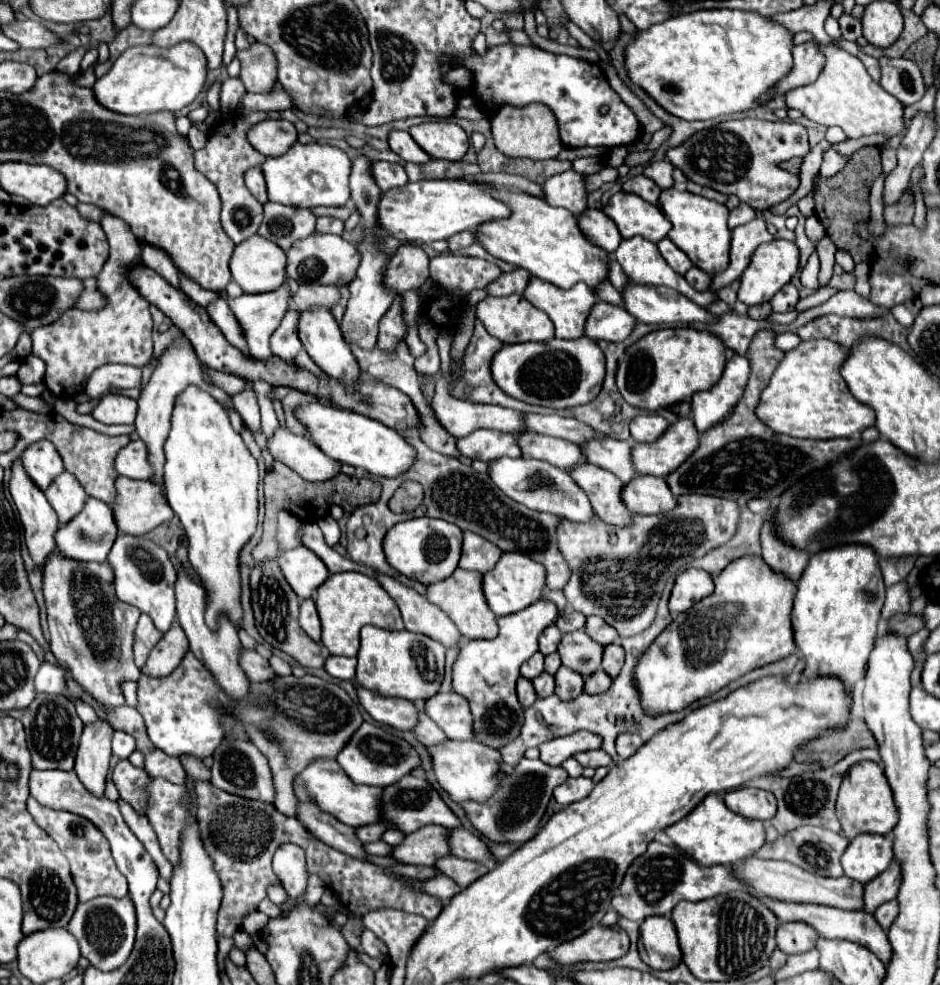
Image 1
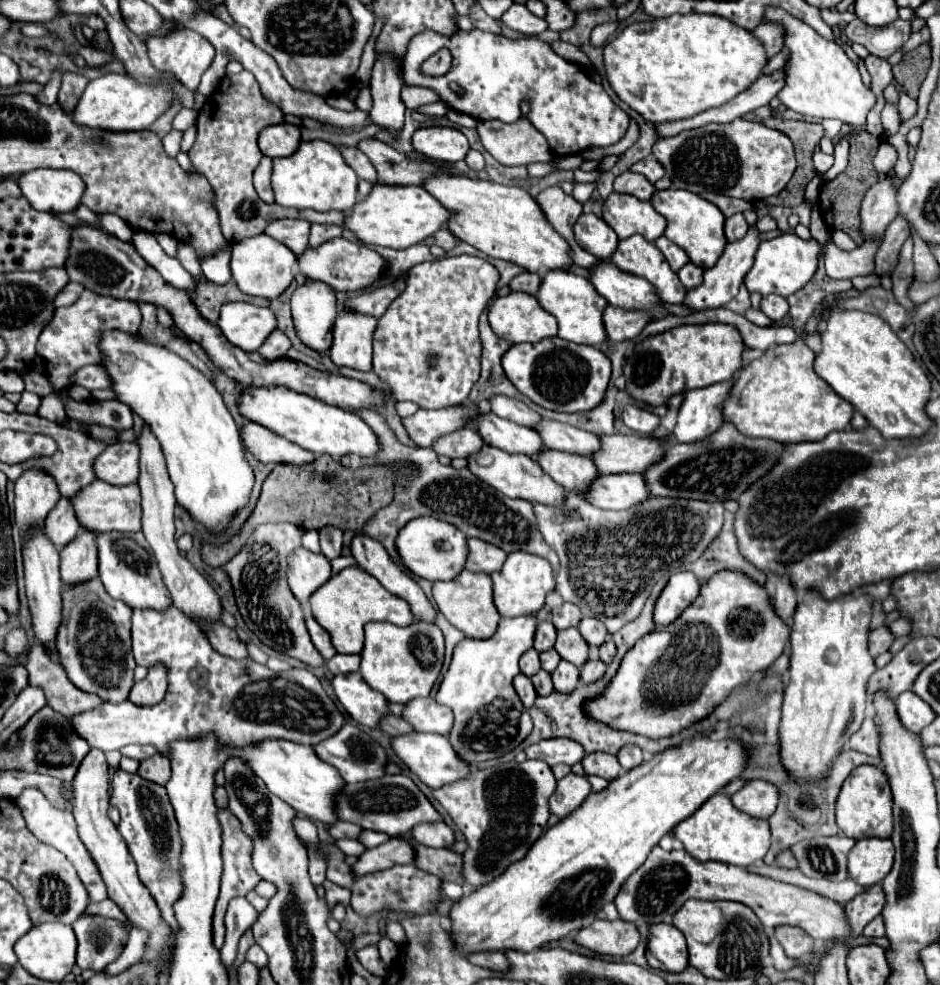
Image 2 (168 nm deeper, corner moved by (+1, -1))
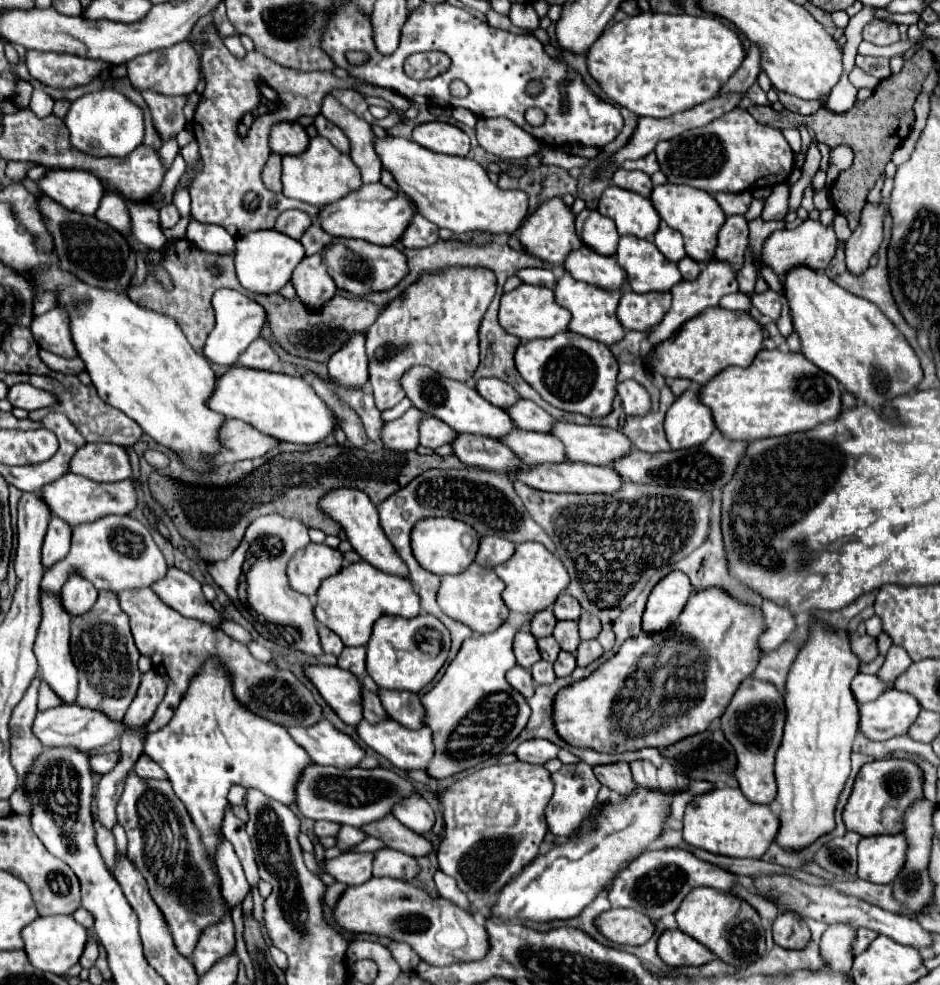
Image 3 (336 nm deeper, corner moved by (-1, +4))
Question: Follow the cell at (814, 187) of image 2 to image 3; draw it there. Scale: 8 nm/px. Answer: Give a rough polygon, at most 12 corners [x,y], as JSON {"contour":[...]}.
{"contour":[[829,188],[813,190],[817,210],[833,208]]}

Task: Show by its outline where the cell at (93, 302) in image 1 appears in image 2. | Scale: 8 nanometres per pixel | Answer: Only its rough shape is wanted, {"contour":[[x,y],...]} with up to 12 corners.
{"contour":[[67,283],[53,301],[55,309],[79,299],[83,285]]}

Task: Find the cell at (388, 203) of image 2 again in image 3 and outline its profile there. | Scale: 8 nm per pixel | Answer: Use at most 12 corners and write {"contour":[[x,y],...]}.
{"contour":[[381,182],[325,206],[331,236],[391,246],[417,210]]}

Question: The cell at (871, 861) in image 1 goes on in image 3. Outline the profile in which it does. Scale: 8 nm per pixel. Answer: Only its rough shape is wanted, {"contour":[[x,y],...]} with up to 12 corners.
{"contour":[[903,834],[865,836],[857,876],[889,884],[905,862]]}

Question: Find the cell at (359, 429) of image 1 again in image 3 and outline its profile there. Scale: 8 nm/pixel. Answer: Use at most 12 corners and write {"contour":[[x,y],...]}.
{"contour":[[233,366],[207,406],[319,444],[339,426],[303,378]]}

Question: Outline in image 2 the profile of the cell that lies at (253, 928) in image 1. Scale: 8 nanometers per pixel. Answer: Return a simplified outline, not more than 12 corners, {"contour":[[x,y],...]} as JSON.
{"contour":[[245,897],[229,901],[227,935],[219,951],[225,969],[237,957],[241,935],[255,923],[257,911]]}

